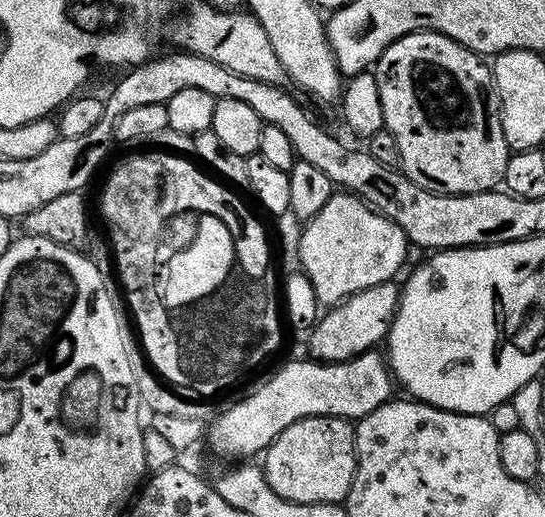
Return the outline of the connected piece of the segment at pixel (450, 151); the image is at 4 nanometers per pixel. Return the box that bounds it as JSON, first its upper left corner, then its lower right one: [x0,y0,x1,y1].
[373,33,509,193]

